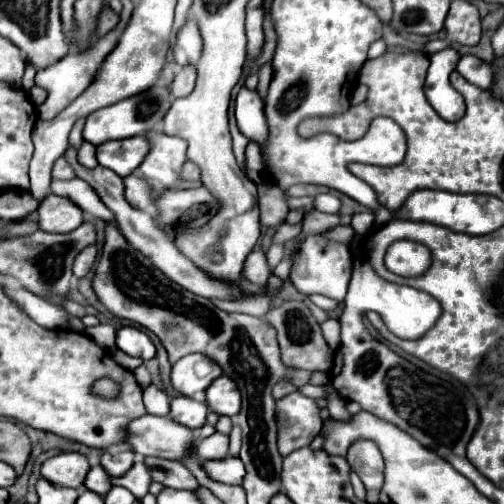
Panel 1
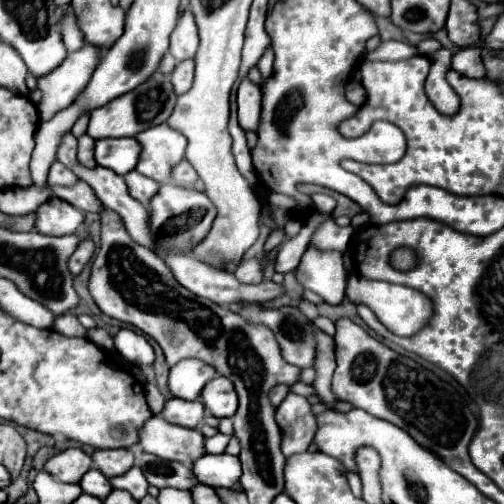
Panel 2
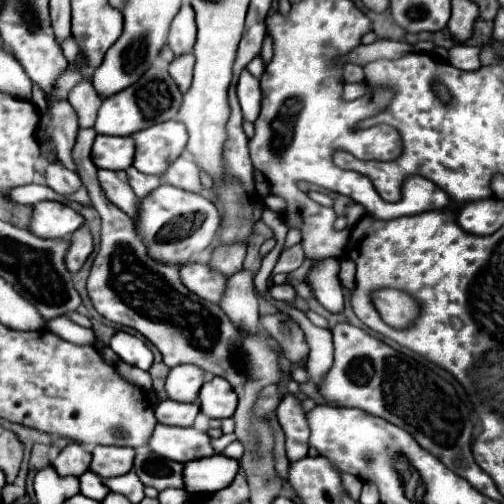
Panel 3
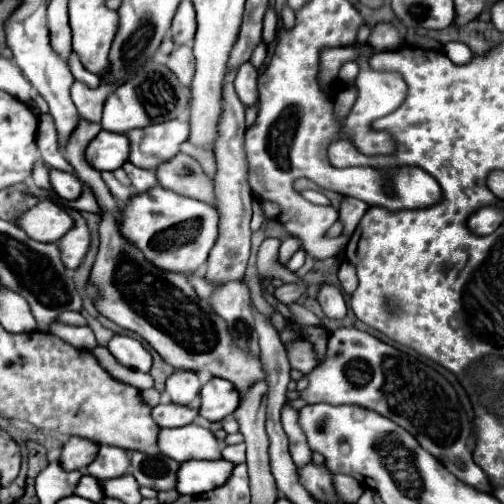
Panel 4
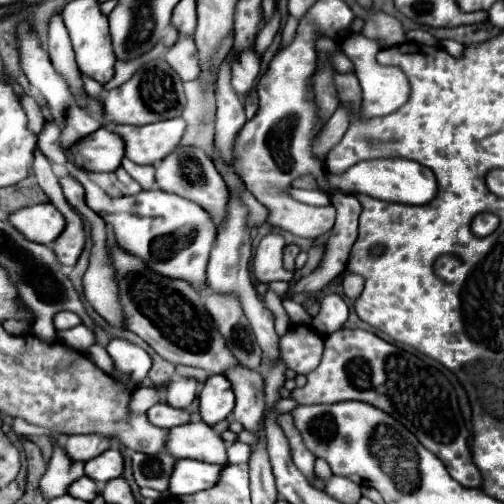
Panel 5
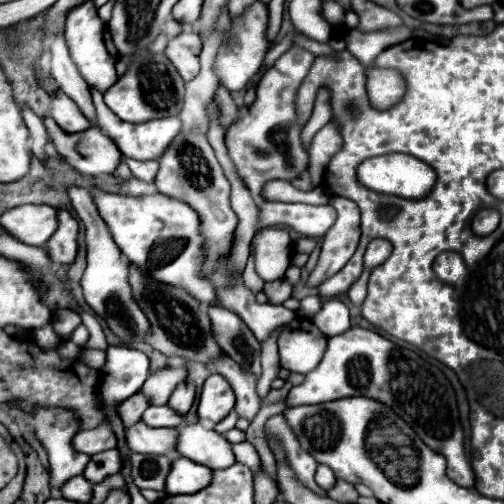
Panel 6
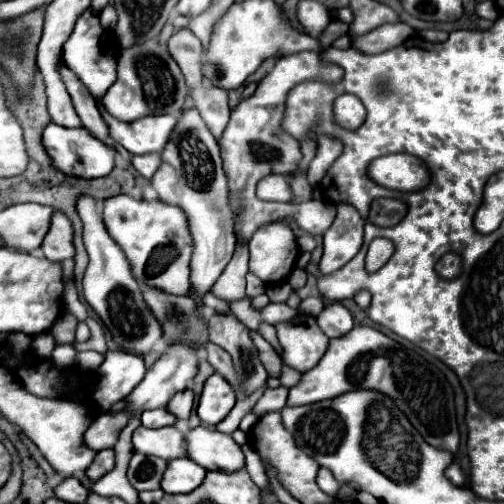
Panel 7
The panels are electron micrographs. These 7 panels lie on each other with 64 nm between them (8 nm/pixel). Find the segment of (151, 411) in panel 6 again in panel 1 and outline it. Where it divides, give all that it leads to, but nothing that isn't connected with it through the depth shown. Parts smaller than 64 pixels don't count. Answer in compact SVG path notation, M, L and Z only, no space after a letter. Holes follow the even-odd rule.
M178 396L172 400L172 420L180 422L182 426L188 428L202 428L206 422L206 406L202 406L200 402L186 398L186 396Z

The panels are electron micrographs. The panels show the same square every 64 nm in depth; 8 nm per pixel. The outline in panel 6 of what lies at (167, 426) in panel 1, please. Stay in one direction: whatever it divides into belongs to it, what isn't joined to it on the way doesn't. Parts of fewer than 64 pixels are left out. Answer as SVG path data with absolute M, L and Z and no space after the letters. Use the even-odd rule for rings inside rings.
M202 422L188 424L178 432L176 452L198 464L208 464L212 470L228 468L234 464L232 444L220 436L216 430L208 430Z

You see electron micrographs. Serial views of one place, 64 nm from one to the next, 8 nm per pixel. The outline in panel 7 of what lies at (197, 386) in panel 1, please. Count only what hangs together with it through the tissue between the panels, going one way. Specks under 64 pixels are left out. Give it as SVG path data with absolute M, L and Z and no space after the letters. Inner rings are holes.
M184 390L184 392L176 392L176 396L172 396L172 400L168 402L168 410L178 416L178 418L188 418L190 410L192 410L192 402L194 402L194 392L192 390Z

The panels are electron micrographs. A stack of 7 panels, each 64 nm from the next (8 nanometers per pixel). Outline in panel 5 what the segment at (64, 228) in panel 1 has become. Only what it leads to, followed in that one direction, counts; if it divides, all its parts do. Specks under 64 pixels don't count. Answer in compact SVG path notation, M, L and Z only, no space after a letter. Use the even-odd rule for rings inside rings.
M50 202L22 208L20 212L14 212L8 222L20 228L28 240L36 240L40 244L52 244L66 226L66 218Z

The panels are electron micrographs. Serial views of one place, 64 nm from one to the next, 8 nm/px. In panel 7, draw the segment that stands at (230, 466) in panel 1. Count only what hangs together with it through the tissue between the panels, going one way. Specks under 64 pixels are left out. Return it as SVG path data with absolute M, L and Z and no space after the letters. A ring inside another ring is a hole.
M176 458L168 462L168 472L164 472L162 490L166 494L186 494L204 482L206 468L198 466L188 458Z

